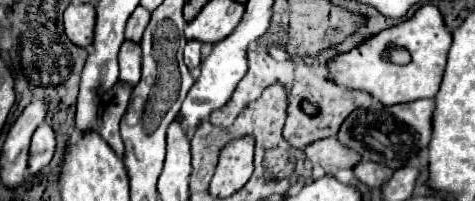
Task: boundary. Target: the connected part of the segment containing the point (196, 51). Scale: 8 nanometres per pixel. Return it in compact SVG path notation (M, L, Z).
M188 40L186 42L186 48L184 48L184 60L186 60L186 66L190 70L196 70L202 62L200 58L200 42L198 40Z

